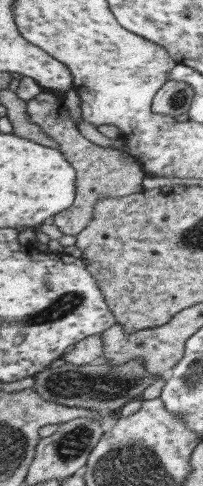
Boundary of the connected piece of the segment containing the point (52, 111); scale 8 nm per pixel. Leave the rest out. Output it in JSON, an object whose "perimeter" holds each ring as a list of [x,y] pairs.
{"perimeter":[[[43,90],[32,102],[29,102],[27,114],[31,120],[35,121],[35,124],[42,126],[43,132],[49,138],[53,138],[61,146],[61,151],[77,171],[79,179],[76,182],[77,191],[74,205],[69,210],[64,210],[63,214],[55,216],[55,224],[63,230],[64,234],[77,236],[93,221],[95,208],[101,200],[123,198],[123,196],[131,196],[131,194],[145,191],[143,180],[145,180],[146,172],[135,156],[127,155],[117,147],[97,146],[97,144],[89,142],[78,131],[77,125],[71,120],[71,116],[64,106],[64,94]]]}

